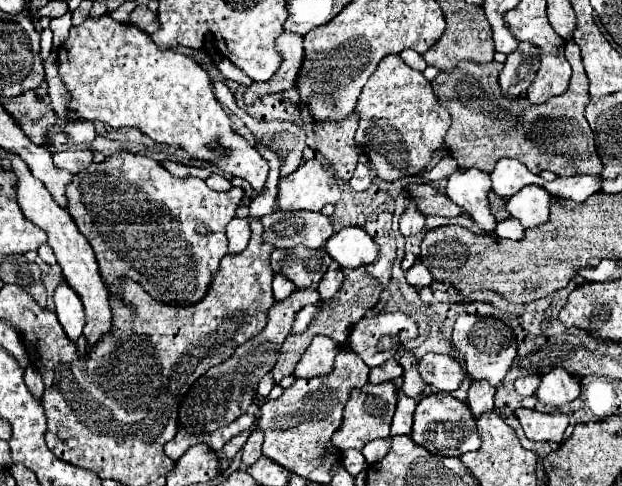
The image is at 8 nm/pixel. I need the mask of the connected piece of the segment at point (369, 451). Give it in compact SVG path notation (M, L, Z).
M379 439L379 441L367 443L361 453L365 455L367 463L371 465L371 463L375 463L375 461L379 461L379 459L383 459L387 455L387 447L389 447L389 439Z

